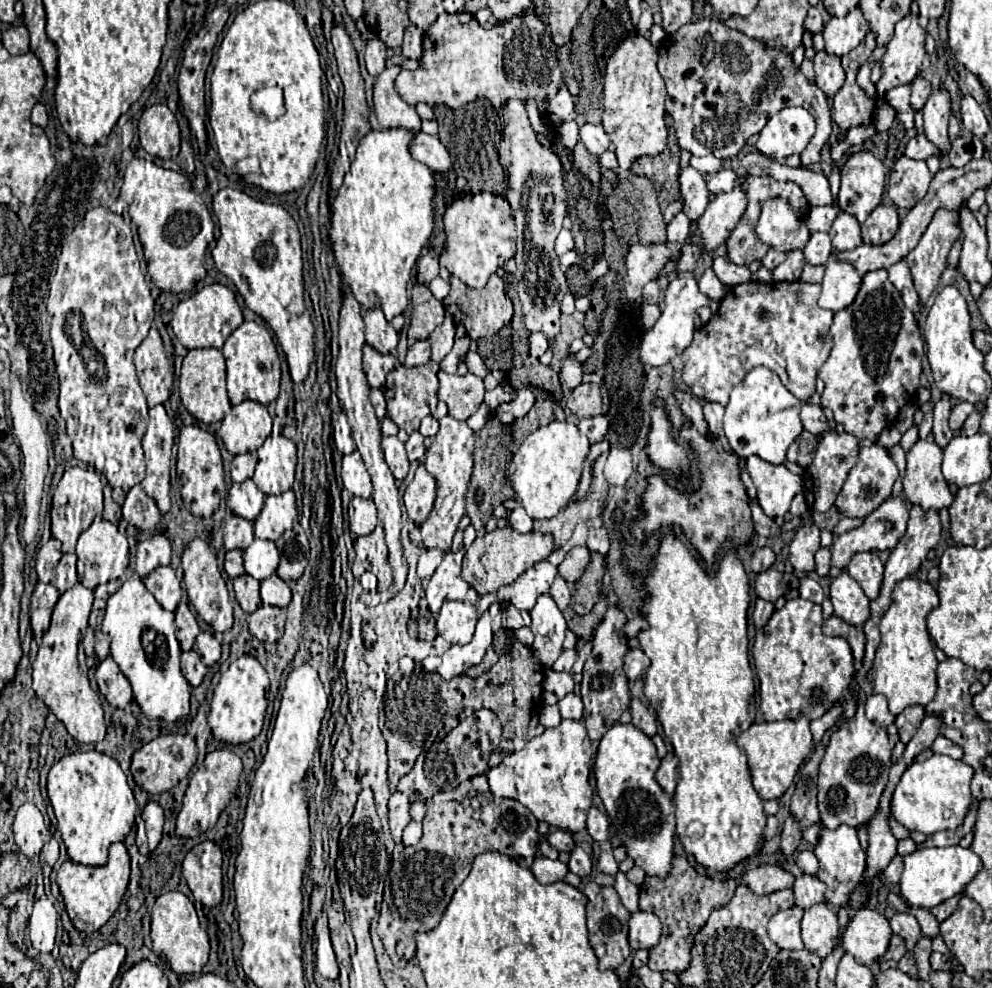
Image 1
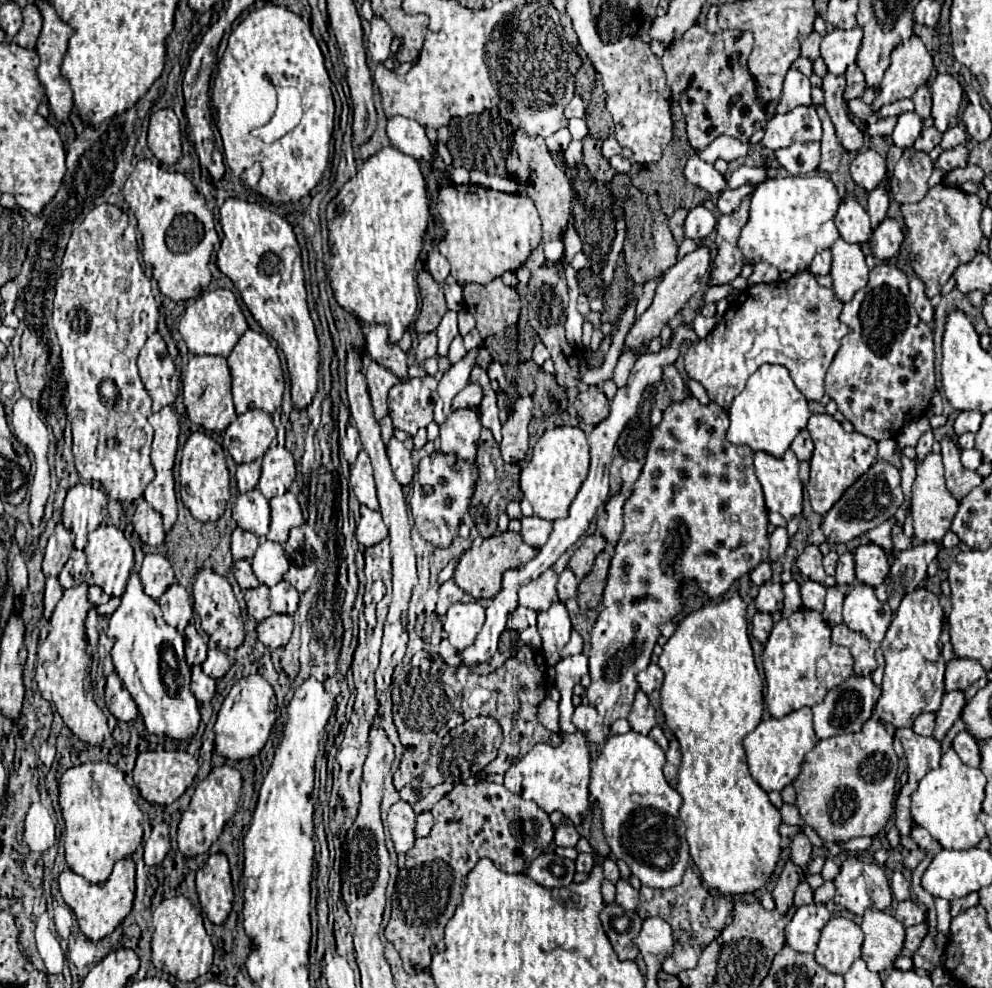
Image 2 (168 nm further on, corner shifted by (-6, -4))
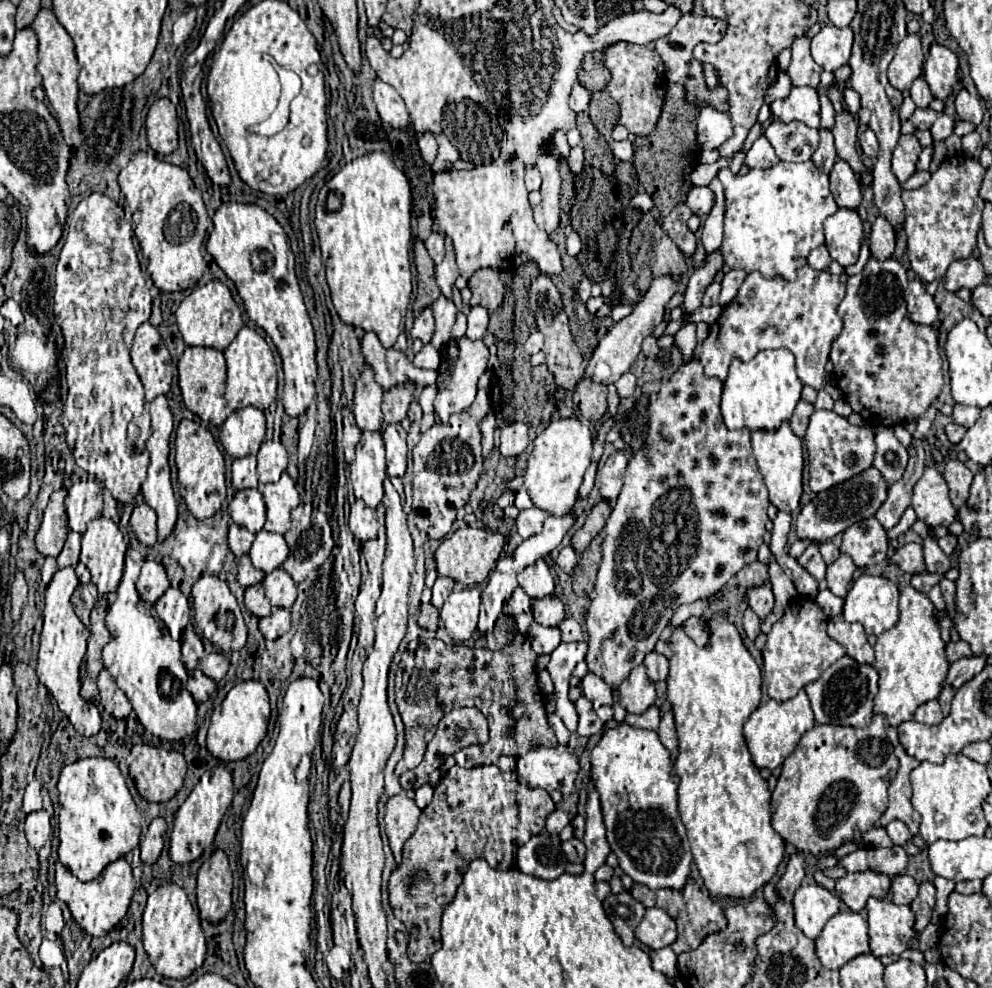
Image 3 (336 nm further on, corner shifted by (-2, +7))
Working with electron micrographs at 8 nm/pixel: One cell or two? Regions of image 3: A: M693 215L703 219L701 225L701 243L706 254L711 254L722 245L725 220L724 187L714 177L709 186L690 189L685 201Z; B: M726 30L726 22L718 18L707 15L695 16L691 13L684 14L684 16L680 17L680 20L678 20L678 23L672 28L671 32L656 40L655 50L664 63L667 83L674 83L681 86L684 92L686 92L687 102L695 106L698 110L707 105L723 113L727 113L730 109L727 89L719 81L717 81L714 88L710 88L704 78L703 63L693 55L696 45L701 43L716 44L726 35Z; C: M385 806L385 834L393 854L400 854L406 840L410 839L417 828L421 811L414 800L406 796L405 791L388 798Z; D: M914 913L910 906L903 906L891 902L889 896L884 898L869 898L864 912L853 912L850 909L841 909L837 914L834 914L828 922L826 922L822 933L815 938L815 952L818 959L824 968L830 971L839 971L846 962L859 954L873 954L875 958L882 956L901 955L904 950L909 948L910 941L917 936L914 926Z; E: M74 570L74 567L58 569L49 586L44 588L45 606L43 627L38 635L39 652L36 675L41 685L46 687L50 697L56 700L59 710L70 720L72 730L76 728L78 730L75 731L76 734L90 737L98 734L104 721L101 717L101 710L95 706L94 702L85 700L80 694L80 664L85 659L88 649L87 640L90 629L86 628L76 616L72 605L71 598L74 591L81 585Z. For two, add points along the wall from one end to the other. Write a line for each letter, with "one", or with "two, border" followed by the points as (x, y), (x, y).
A: two, border (708, 186), (713, 193), (714, 203), (703, 219)
B: one
C: one
D: two, border (864, 912), (868, 925), (869, 952)
E: one

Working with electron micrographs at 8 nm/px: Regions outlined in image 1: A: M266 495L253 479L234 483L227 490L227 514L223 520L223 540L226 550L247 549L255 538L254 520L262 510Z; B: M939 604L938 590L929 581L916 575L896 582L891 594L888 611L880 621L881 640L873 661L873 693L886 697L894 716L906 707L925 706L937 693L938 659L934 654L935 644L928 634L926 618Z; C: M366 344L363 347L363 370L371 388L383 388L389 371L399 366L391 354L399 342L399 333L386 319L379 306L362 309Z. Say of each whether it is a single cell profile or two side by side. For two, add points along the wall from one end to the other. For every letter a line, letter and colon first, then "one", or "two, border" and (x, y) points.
A: two, border (227, 510), (229, 509), (253, 521)
B: one
C: two, border (366, 344), (373, 346), (382, 353), (390, 353)

